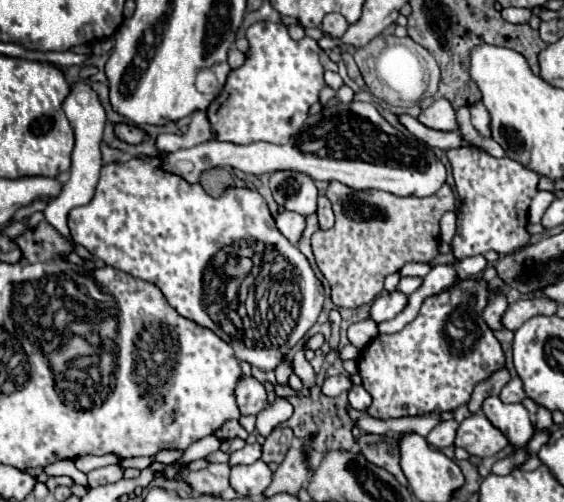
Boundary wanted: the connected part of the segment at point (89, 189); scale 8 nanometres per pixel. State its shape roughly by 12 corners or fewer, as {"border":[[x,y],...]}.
{"border":[[91,86],[63,102],[75,144],[69,180],[45,220],[69,236],[67,214],[93,198],[106,113]]}

